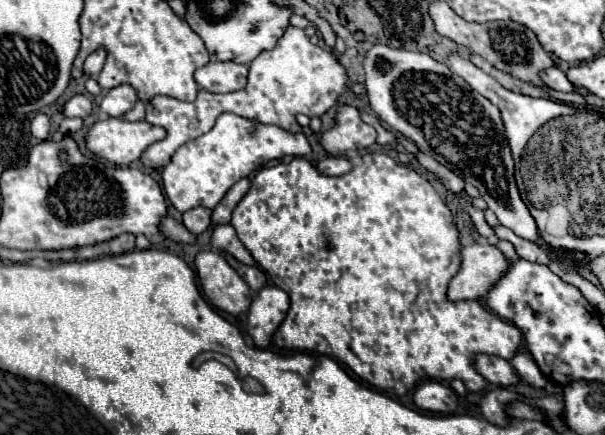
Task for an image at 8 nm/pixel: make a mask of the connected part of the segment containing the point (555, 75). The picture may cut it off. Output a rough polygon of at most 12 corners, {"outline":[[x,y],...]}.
{"outline":[[560,68],[540,76],[552,90],[574,92],[574,84]]}

